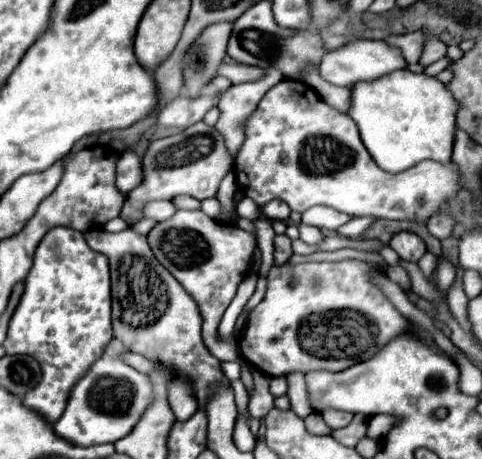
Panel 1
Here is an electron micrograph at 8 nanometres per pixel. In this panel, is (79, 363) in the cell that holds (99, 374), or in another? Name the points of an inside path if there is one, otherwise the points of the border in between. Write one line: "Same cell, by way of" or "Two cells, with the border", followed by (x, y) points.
Two cells, with the border (53, 426), (64, 414), (68, 399), (76, 383), (102, 357), (106, 346), (110, 344), (113, 338)

